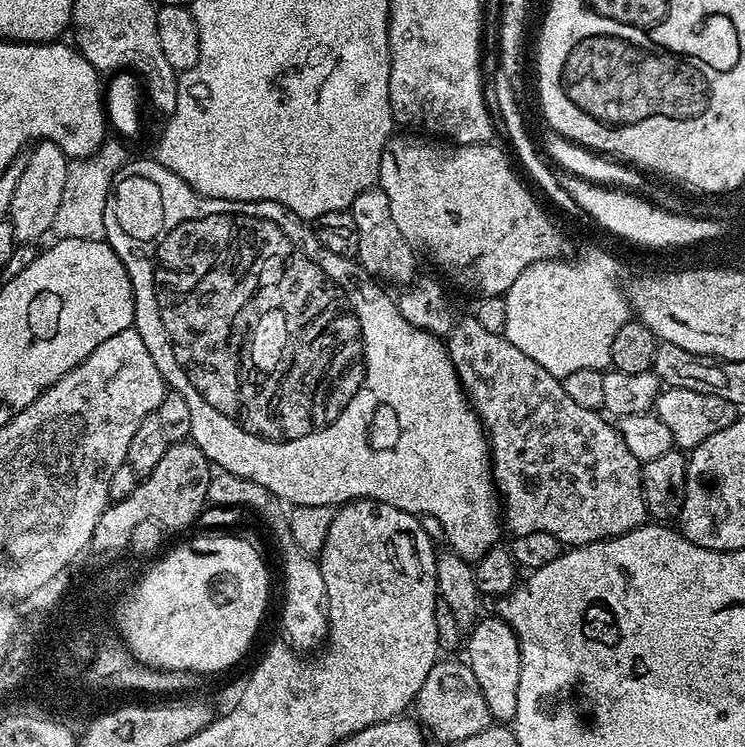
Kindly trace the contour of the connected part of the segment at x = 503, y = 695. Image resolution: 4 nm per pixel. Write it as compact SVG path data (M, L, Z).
M488 614L477 619L466 636L468 656L466 662L474 670L474 678L478 678L478 686L482 686L482 694L486 698L486 706L490 710L493 721L515 721L518 710L518 674L522 674L520 665L520 647L514 630L499 615Z

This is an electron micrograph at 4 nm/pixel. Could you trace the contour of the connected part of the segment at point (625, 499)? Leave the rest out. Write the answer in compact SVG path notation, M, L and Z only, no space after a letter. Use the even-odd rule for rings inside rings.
M468 314L461 320L459 317L453 323L452 331L446 337L446 343L448 357L452 360L454 370L460 379L460 385L464 387L464 393L467 394L472 409L476 412L476 417L480 420L480 424L488 436L488 447L492 457L492 477L499 495L502 497L502 520L507 531L508 528L512 531L513 537L541 532L542 534L554 534L554 538L558 538L561 545L579 546L621 536L640 527L649 519L648 507L642 494L642 474L640 473L642 462L638 458L634 458L634 454L630 454L630 448L626 446L619 427L611 419L605 418L597 410L586 410L586 406L578 406L578 402L574 402L574 398L570 398L570 394L566 394L561 377L551 376L549 372L542 370L542 366L538 366L538 362L534 362L534 358L522 354L522 350L518 350L518 346L514 346L514 342L510 342L505 336L490 334L478 322L478 318L474 314Z

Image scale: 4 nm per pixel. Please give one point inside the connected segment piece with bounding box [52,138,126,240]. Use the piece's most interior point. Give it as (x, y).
(81, 214)

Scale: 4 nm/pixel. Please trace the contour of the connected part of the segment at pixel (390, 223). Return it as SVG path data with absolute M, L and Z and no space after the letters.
M373 186L365 192L360 192L358 198L354 198L350 211L354 222L358 222L356 260L360 267L369 276L385 285L407 286L413 283L418 276L416 273L417 253L412 244L406 242L406 238L402 238L402 230L398 230L398 222L394 222L394 214L390 214L390 198L386 198L386 194L379 186Z

